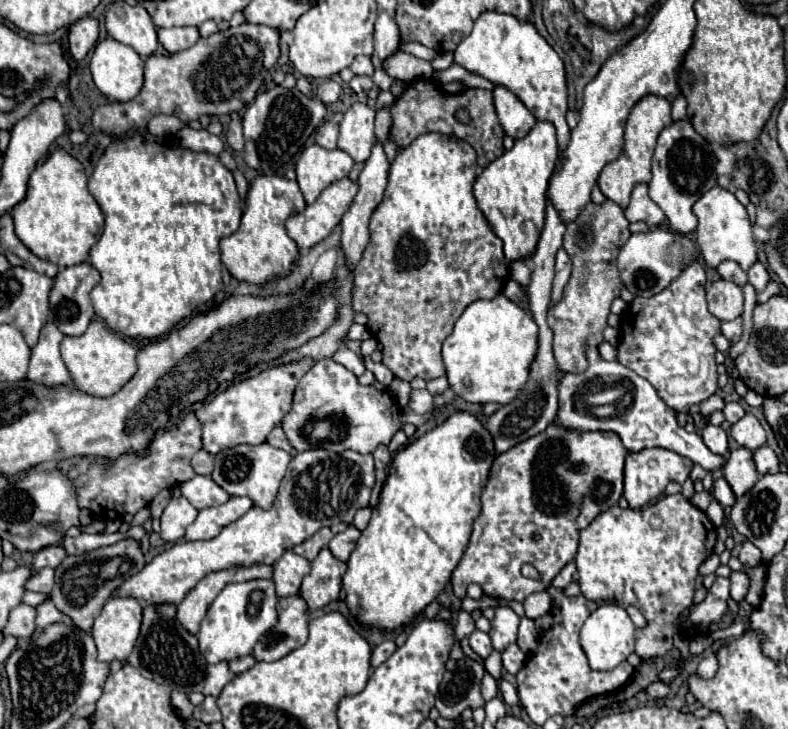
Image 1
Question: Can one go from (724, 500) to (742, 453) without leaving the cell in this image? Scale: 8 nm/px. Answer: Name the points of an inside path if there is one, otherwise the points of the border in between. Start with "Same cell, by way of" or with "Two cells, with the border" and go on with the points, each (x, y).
Two cells, with the border (723, 476), (729, 483), (736, 499)

